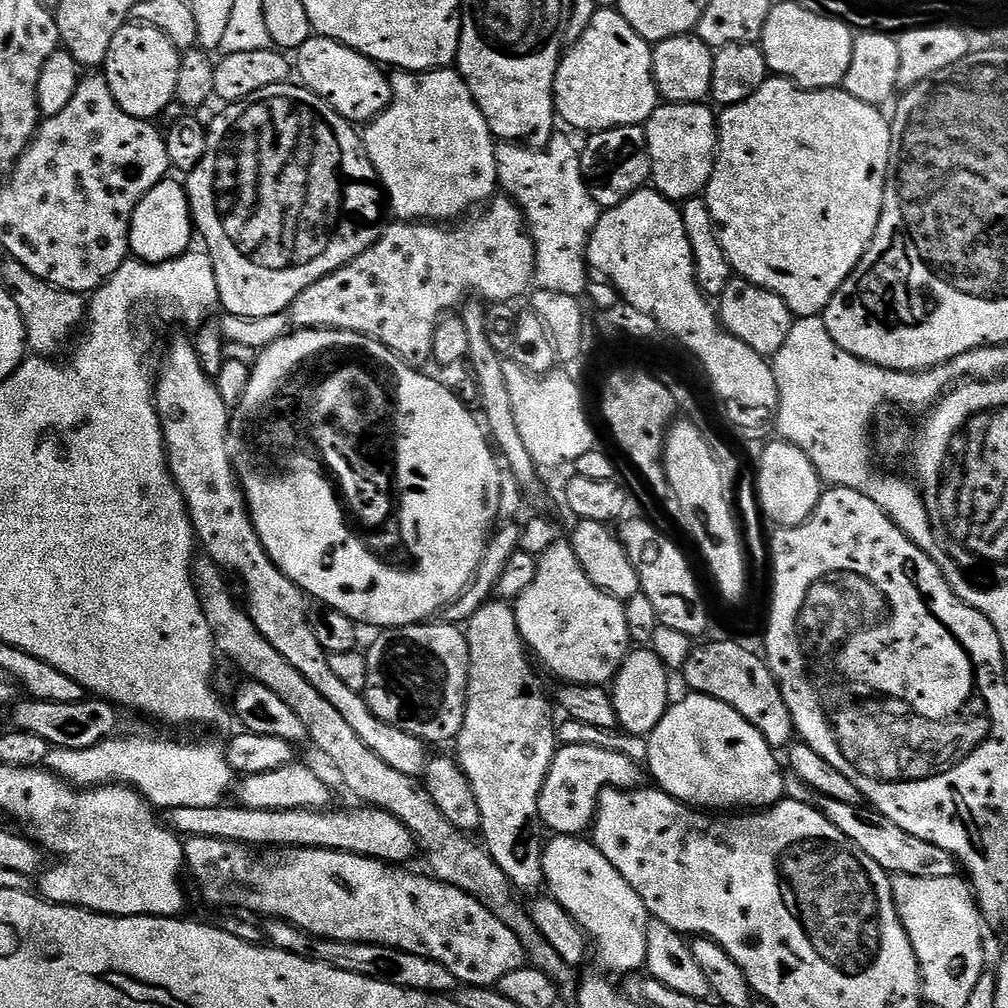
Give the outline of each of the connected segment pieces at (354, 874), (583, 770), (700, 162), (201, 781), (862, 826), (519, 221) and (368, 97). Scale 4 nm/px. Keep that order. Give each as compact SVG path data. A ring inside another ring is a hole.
M191 838L184 845L184 862L187 871L190 874L192 872L193 876L200 882L200 888L204 891L205 898L212 904L237 904L240 908L249 908L250 911L257 912L260 918L275 918L290 922L294 926L306 930L311 936L321 940L381 944L387 948L397 948L403 952L418 954L422 958L433 960L442 966L446 966L446 970L450 970L450 974L454 974L457 982L464 986L475 986L478 988L496 986L502 978L506 977L506 974L525 967L524 947L522 942L518 942L518 938L514 934L514 930L510 930L510 926L498 922L498 918L494 918L494 914L489 908L482 906L482 902L478 902L470 894L466 894L461 888L456 888L452 884L443 884L441 880L435 879L431 875L415 876L412 872L404 872L408 870L397 870L393 865L386 864L382 860L372 860L369 856L359 856L349 852L335 852L329 848L286 848L279 854L265 855L268 856L265 860L256 860L253 864L252 855L254 855L254 852L251 847L235 844L234 842L226 842L218 838Z
M568 744L557 747L554 762L546 774L542 794L538 798L541 825L558 836L579 836L591 829L600 795L607 788L631 790L645 783L646 772L636 760L612 748L599 748L596 744Z
M661 103L654 110L654 114L646 122L648 134L648 152L652 156L651 183L656 191L660 192L673 202L683 202L691 196L701 195L707 189L712 171L716 165L718 151L718 116L708 109L707 103L699 104L670 104Z
M122 736L102 741L95 751L57 751L55 771L77 786L99 786L113 782L126 784L141 792L148 799L148 803L157 810L182 806L218 806L225 803L227 796L224 795L233 791L234 771L228 765L228 753L223 747L219 748L216 744L179 744L176 740L151 740L148 736Z
M824 800L822 804L824 817L862 854L874 858L882 870L892 876L913 876L914 878L950 878L957 875L958 865L955 856L952 856L942 846L934 846L930 842L922 842L922 838L914 838L914 834L906 834L902 826L894 826L890 818L886 818L881 812L873 810L871 807L855 808L846 806L843 802L834 802L833 800Z
M507 194L497 195L495 198L488 201L483 211L476 215L473 215L471 218L461 219L455 226L441 226L436 222L389 223L387 227L385 227L382 235L378 238L378 242L374 242L374 246L370 246L370 250L366 250L362 254L358 254L358 258L354 258L351 262L349 262L349 264L342 266L334 274L330 274L318 282L314 282L314 286L310 286L306 290L302 290L302 294L298 294L298 298L292 304L290 309L291 323L295 325L297 329L337 328L338 330L357 332L363 336L369 336L372 340L377 340L378 342L382 342L386 345L389 353L391 353L395 359L397 356L398 359L404 360L400 362L403 362L407 365L407 367L415 368L417 370L423 369L425 367L423 364L426 362L429 363L429 361L432 360L434 330L438 326L438 322L444 319L446 314L459 309L469 298L479 298L484 302L516 302L516 299L518 299L528 287L533 287L536 260L535 242L529 235L528 225L525 224L523 213L517 207L512 197Z
M313 35L295 53L294 68L298 76L300 72L298 80L303 87L325 100L336 113L352 121L353 125L367 125L379 112L388 109L392 101L389 73L375 60L366 58L337 40Z

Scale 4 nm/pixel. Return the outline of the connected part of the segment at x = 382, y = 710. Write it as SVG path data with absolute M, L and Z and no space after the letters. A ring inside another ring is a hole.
M425 622L423 624L411 624L405 628L389 628L381 631L380 636L372 644L372 649L367 649L368 658L368 689L363 692L363 697L367 700L370 710L378 718L382 718L382 722L386 722L390 726L398 726L415 730L416 737L429 745L444 744L455 741L456 735L460 732L460 727L464 721L464 711L468 709L468 638L467 635L457 625L447 622ZM424 720L428 720L428 724L432 728L420 728L424 724Z

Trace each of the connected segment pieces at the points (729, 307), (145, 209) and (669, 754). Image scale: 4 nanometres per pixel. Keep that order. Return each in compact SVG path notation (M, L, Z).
M739 278L732 279L718 297L718 315L725 332L746 342L750 350L765 358L776 356L782 350L794 323L791 310L778 294Z
M173 178L158 182L138 202L132 215L132 225L128 227L128 247L135 259L146 264L165 264L167 260L177 260L193 247L194 225L192 207L188 201L188 189Z
M689 693L685 695L686 698L682 699L680 702L676 701L669 705L666 710L666 714L661 718L660 723L657 727L650 733L647 737L646 742L648 742L648 748L646 754L648 756L648 764L646 760L646 768L649 772L649 775L652 776L655 780L655 785L660 788L661 791L667 793L668 796L672 796L674 799L681 801L683 804L688 805L689 807L695 807L700 810L712 810L708 808L724 808L720 810L730 810L732 806L742 806L744 810L762 810L769 808L772 805L779 803L782 800L784 795L784 777L785 773L781 764L776 758L777 753L775 749L771 748L766 742L764 737L762 737L761 732L754 726L750 724L743 718L733 707L727 706L724 702L720 702L717 699L710 698L706 695L698 695L696 693Z

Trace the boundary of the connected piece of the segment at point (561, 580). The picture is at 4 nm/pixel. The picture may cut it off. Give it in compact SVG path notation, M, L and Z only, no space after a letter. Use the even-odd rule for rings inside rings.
M561 538L554 546L550 546L550 550L539 556L538 574L534 574L534 582L530 582L526 594L514 601L514 607L520 638L530 649L531 655L537 661L540 659L554 675L561 676L568 684L607 685L630 652L625 605L586 578L586 570L582 570L567 539Z

